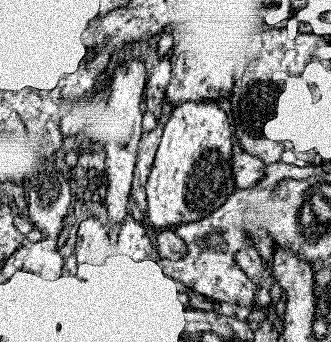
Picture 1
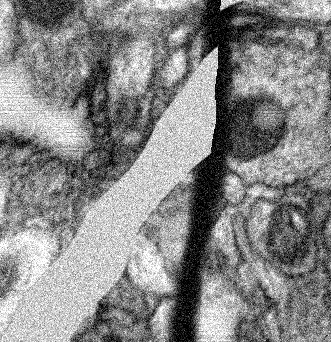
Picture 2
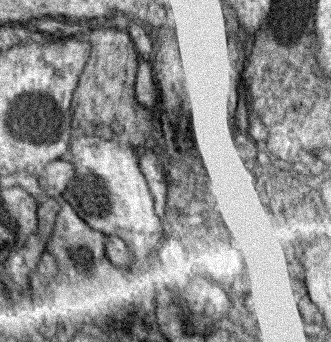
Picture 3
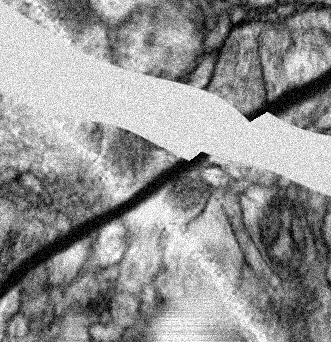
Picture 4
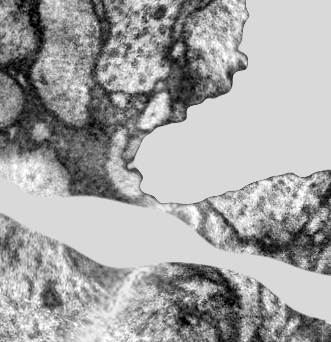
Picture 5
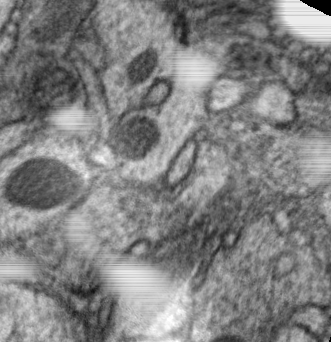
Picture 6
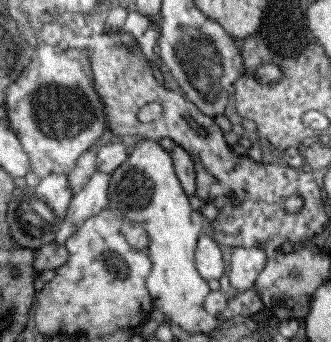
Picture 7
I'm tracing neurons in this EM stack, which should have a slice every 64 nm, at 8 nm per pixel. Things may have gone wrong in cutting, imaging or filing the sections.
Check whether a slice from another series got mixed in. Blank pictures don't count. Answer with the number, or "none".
5

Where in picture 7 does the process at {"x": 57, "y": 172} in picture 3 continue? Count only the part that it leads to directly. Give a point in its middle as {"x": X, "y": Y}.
{"x": 110, "y": 157}

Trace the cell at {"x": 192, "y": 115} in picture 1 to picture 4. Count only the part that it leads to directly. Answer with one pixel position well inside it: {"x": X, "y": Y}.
{"x": 174, "y": 190}

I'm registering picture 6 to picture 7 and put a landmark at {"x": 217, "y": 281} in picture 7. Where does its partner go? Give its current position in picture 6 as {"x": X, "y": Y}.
{"x": 247, "y": 76}

